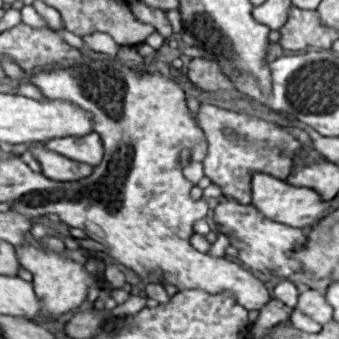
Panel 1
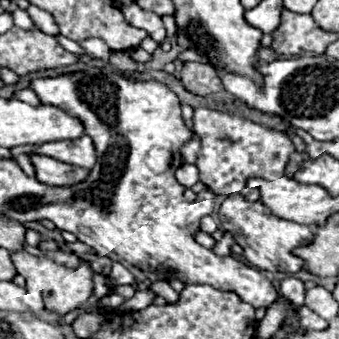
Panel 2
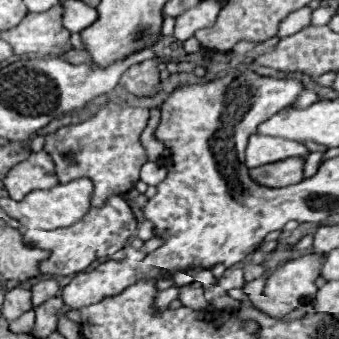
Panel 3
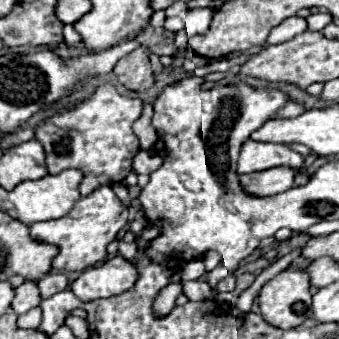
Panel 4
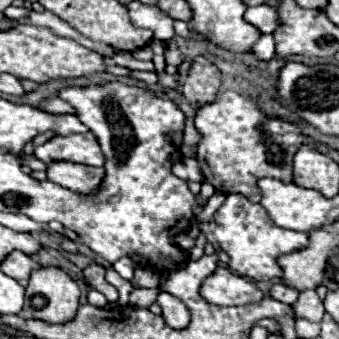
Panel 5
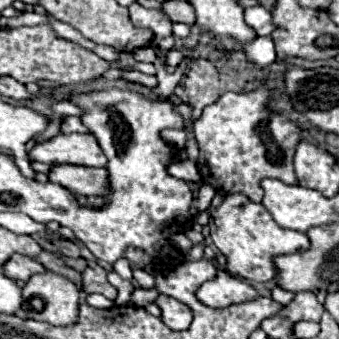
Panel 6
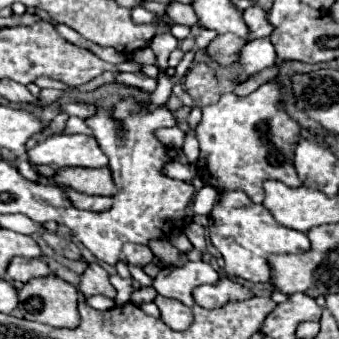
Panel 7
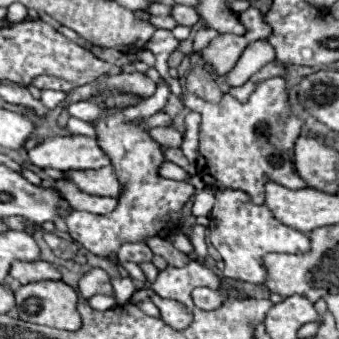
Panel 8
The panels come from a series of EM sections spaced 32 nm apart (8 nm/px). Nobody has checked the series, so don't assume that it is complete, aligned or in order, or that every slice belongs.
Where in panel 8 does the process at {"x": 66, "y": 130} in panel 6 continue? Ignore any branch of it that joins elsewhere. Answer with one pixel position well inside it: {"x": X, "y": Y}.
{"x": 75, "y": 127}

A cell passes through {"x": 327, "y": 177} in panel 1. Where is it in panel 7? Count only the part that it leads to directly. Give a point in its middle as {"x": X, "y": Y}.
{"x": 318, "y": 168}

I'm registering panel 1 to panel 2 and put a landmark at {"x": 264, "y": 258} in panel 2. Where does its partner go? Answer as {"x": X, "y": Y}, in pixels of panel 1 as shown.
{"x": 257, "y": 261}

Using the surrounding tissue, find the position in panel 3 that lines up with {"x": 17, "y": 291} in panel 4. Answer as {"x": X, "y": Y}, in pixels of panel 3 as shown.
{"x": 10, "y": 297}

